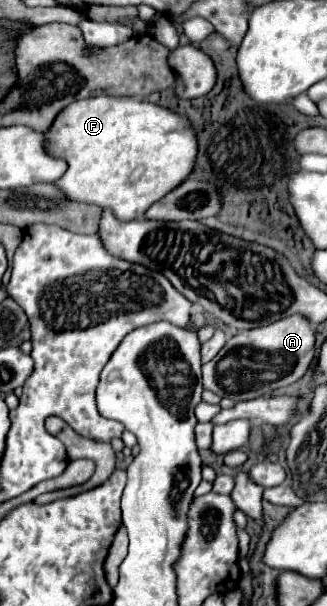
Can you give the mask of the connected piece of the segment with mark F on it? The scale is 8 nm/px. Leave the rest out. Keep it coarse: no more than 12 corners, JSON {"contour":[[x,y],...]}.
{"contour":[[101,94],[59,112],[67,200],[123,222],[187,178],[195,134]]}

